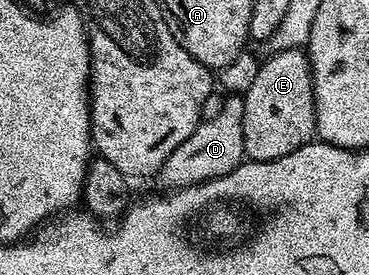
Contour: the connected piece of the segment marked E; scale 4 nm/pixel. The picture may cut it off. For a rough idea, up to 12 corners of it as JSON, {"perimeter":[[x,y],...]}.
{"perimeter":[[303,47],[273,52],[242,92],[249,160],[313,143]]}

